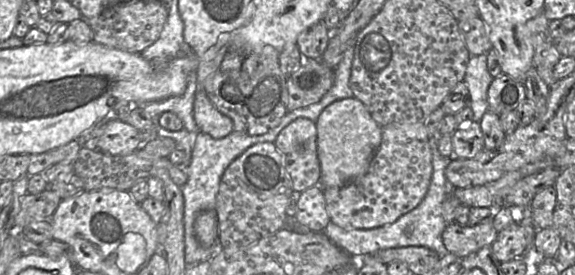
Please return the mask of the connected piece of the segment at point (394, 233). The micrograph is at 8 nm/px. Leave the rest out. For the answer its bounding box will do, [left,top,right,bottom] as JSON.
[322,136,449,257]

